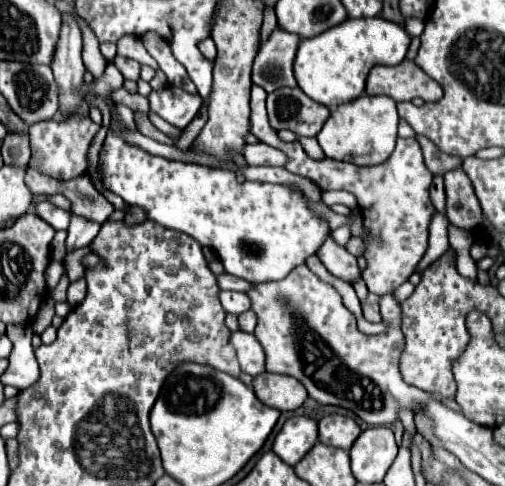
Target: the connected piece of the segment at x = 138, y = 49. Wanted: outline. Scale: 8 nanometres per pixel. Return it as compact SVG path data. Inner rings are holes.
M132 35L124 36L116 45L118 55L135 59L141 65L149 65L155 71L159 69L157 62L149 55L139 37Z

